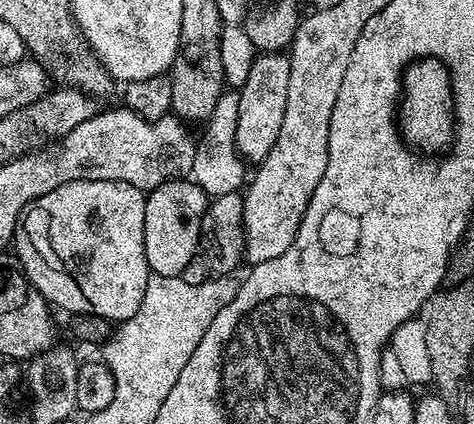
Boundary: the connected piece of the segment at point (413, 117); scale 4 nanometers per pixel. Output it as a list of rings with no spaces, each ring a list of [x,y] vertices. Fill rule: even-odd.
[[[417,59],[405,67],[398,104],[398,130],[405,144],[420,153],[440,153],[451,144],[454,130],[452,78],[440,60]]]

